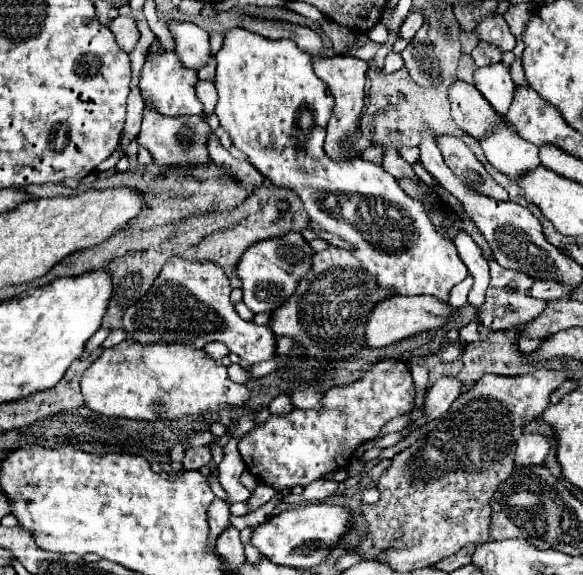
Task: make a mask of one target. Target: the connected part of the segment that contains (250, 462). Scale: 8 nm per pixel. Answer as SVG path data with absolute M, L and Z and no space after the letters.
M394 358L380 360L360 380L324 392L320 410L296 408L290 414L272 414L238 442L238 450L248 472L276 492L308 486L330 472L348 468L364 442L376 438L394 418L414 410L414 400L416 386L408 366Z

